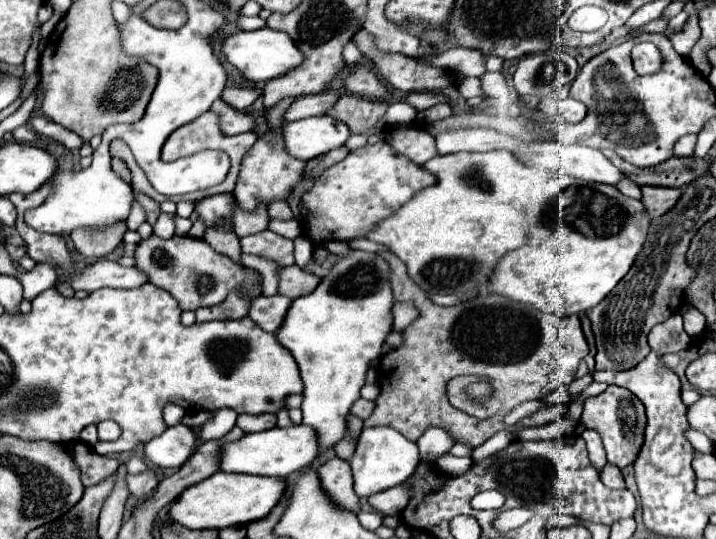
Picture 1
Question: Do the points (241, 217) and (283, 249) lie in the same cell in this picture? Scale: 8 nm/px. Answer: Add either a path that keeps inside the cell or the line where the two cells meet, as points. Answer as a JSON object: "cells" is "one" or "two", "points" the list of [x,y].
{"cells":"two","points":[[240,238],[268,229]]}

